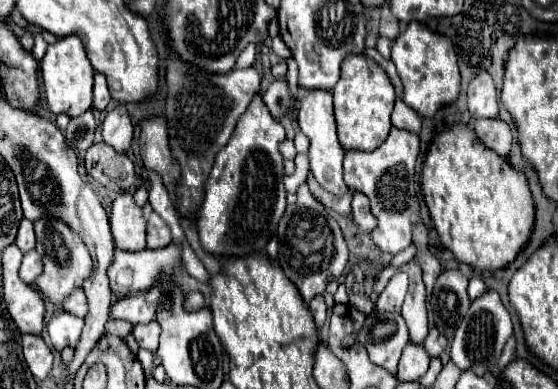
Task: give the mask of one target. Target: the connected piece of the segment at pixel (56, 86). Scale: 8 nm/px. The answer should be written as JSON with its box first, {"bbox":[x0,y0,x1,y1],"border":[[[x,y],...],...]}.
{"bbox":[41,35,93,117],"border":[[[77,35],[59,37],[53,45],[47,47],[45,57],[41,61],[41,75],[45,85],[45,99],[51,113],[69,113],[73,117],[85,113],[93,103],[93,65],[85,55],[81,39]]]}

